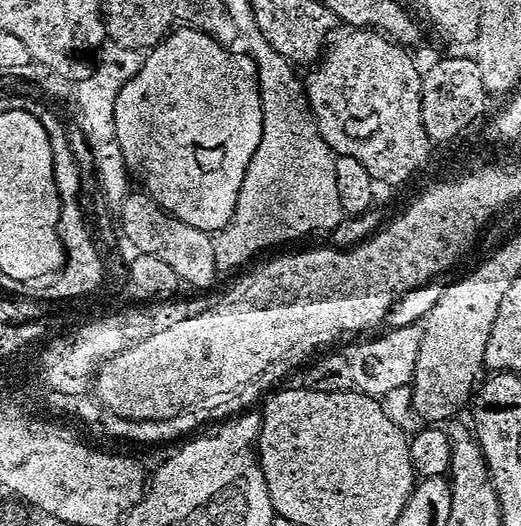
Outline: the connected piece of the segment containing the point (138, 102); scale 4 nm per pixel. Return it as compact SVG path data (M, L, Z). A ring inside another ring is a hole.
M176 26L168 35L145 55L144 65L122 86L118 94L118 102L114 108L114 126L118 130L118 146L122 146L122 158L129 173L141 180L143 191L151 196L156 203L171 212L186 226L194 226L209 234L221 232L232 221L232 215L238 202L238 194L242 190L242 182L246 178L246 170L250 166L250 158L254 158L263 130L263 108L260 101L260 86L257 80L257 61L243 56L240 52L227 52L225 45L215 36L195 26Z

